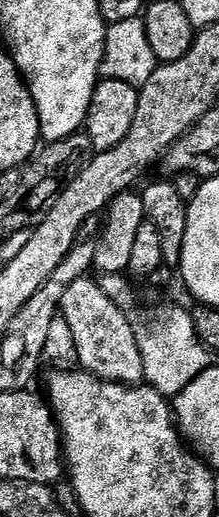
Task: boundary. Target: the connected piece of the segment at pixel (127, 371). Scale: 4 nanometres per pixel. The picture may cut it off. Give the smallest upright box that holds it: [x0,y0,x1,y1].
[61,276,144,385]

